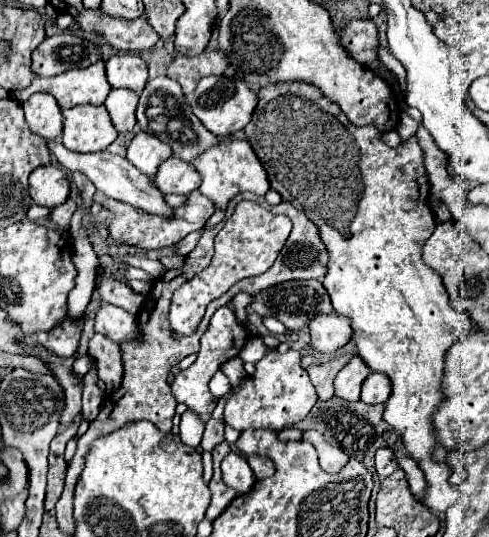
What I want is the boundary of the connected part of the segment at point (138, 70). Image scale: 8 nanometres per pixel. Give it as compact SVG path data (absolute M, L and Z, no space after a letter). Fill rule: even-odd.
M115 54L107 60L107 80L111 88L139 92L147 82L147 62L137 54Z

